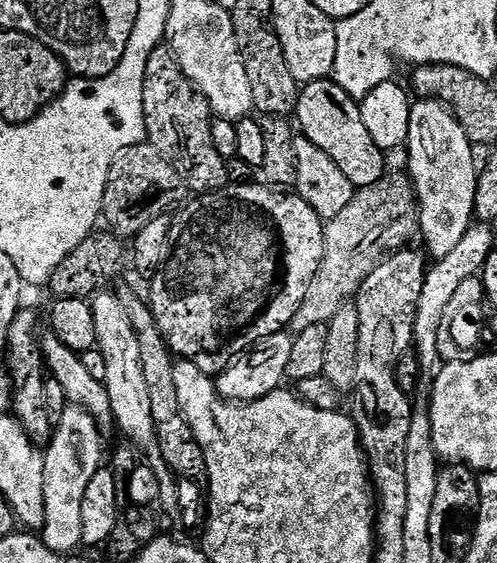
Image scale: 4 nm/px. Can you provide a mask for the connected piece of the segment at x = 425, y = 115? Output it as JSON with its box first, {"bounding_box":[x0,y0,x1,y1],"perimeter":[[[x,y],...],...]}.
{"bounding_box":[406,99,478,260],"perimeter":[[[420,99],[412,103],[407,151],[406,171],[416,188],[416,202],[420,204],[419,234],[422,239],[424,235],[427,254],[432,254],[433,260],[447,257],[474,223],[478,178],[478,163],[476,167],[472,156],[474,145],[449,107],[435,99]]]}

